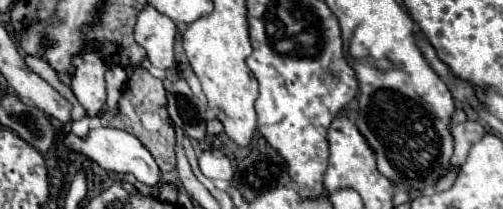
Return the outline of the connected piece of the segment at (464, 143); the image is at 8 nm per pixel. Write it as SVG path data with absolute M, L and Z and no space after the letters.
M467 120L463 124L455 124L451 130L453 130L453 138L455 138L455 152L453 152L451 164L463 166L463 162L467 160L469 148L485 136L485 128L475 120Z

